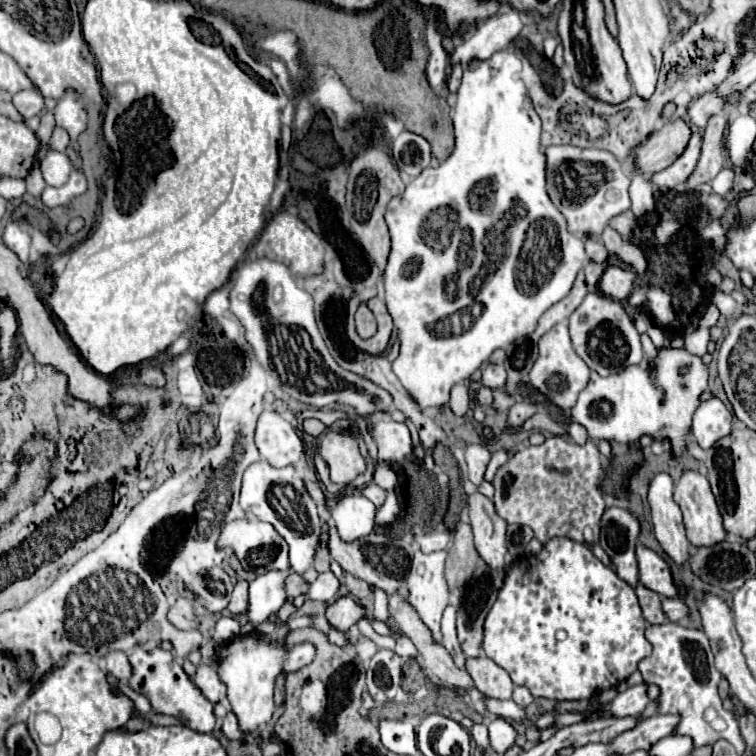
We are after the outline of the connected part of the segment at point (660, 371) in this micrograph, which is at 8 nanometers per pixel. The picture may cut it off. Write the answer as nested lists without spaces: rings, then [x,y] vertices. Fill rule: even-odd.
[[[684,347],[682,349],[662,349],[656,361],[648,361],[642,365],[632,365],[618,375],[600,377],[592,371],[588,385],[580,391],[578,403],[572,407],[572,419],[586,427],[588,435],[594,441],[618,441],[618,443],[634,443],[642,435],[650,433],[654,439],[668,437],[672,443],[674,455],[686,453],[686,443],[690,441],[690,421],[700,405],[700,393],[706,391],[708,385],[708,367],[702,363],[700,357],[690,355]]]

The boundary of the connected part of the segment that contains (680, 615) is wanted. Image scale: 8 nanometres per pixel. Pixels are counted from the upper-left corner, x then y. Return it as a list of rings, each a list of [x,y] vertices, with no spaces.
[[[664,599],[662,605],[664,605],[664,613],[674,623],[678,623],[678,621],[682,621],[682,619],[686,619],[690,615],[688,605],[682,599]]]

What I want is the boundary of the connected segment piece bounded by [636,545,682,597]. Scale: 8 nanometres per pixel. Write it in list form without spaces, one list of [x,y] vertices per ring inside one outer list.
[[[644,545],[636,547],[636,557],[640,565],[640,583],[662,597],[682,597],[682,591],[676,587],[668,563],[654,553],[652,549],[646,549]]]

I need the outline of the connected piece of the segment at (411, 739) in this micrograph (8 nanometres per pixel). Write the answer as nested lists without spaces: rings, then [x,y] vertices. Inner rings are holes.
[[[414,717],[408,719],[382,719],[378,725],[382,745],[398,755],[414,755],[418,753],[416,747],[416,731],[414,731]]]

